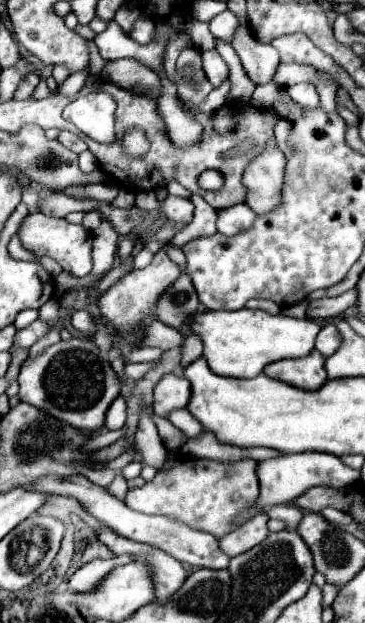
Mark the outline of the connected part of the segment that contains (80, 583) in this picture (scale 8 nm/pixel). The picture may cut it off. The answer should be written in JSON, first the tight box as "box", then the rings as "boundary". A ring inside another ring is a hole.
{"box":[68,557,132,593],"boundary":[[[112,557],[108,561],[104,559],[94,559],[86,565],[82,565],[68,581],[68,589],[74,593],[82,593],[82,591],[92,591],[92,587],[96,587],[96,583],[100,583],[100,579],[106,577],[108,571],[112,571],[116,565],[126,565],[130,563],[132,557]]]}

